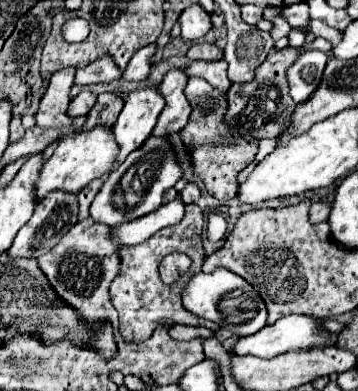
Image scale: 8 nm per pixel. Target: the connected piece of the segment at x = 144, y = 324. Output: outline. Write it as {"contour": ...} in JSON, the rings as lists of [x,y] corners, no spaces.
{"contour":[[[186,204],[186,214],[184,218],[168,228],[162,228],[160,232],[156,232],[152,238],[148,238],[146,242],[138,244],[138,246],[122,246],[118,250],[120,254],[120,272],[114,278],[114,282],[110,284],[110,298],[114,308],[118,310],[120,316],[120,334],[126,340],[146,340],[152,336],[152,332],[158,326],[174,326],[174,324],[186,324],[186,326],[204,326],[212,332],[218,330],[218,326],[214,322],[202,320],[194,314],[190,314],[188,310],[182,310],[180,304],[180,284],[172,284],[166,286],[160,280],[158,274],[158,264],[162,262],[164,256],[172,254],[172,252],[184,252],[192,258],[192,264],[188,268],[188,276],[194,276],[194,272],[198,274],[202,270],[202,262],[204,262],[204,252],[202,252],[202,228],[204,228],[204,218],[202,218],[202,210],[196,204]]]}

